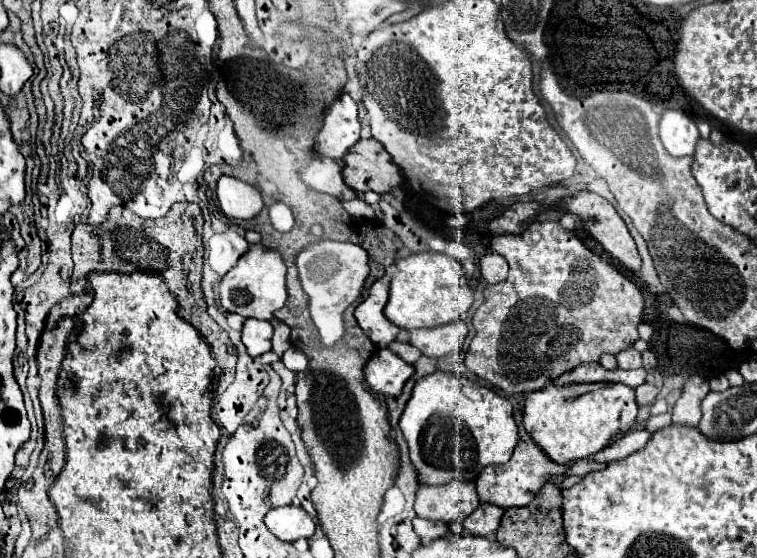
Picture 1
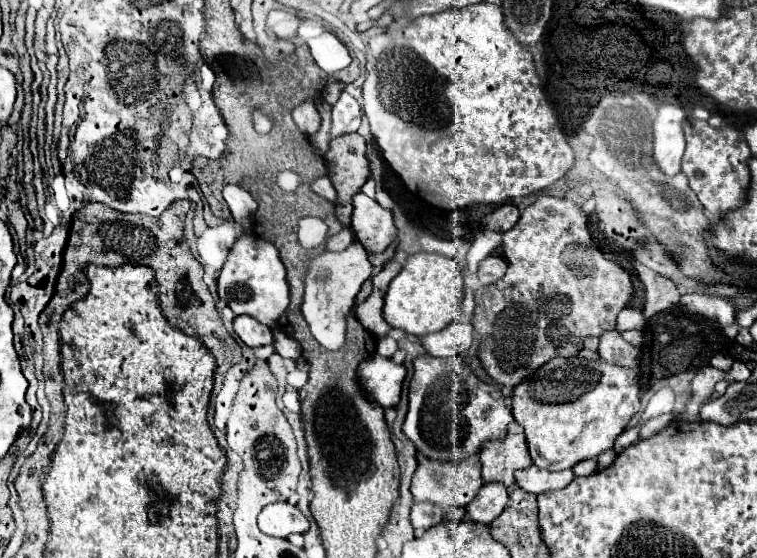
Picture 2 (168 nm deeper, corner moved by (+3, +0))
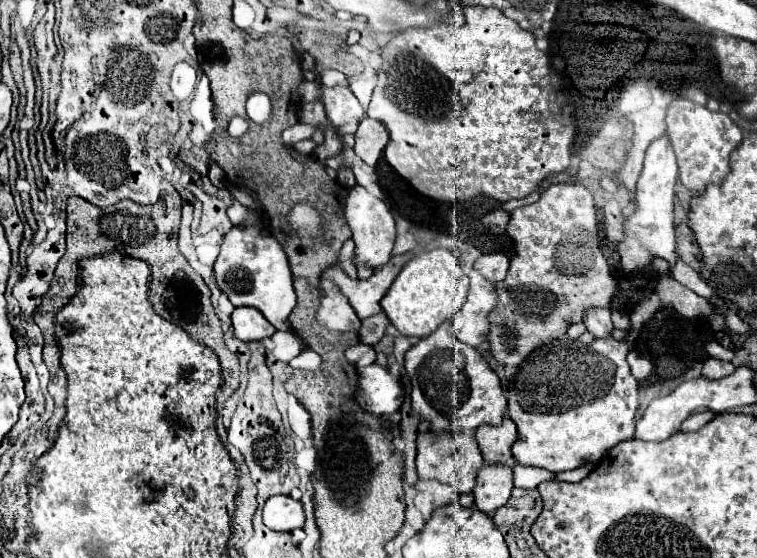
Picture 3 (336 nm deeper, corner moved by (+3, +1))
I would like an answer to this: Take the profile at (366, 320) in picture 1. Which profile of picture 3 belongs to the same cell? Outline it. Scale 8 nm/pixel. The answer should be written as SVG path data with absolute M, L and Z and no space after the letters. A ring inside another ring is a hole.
M406 252L400 256L392 256L390 262L384 266L384 270L378 270L370 276L370 280L352 280L346 276L346 272L334 264L328 266L322 272L322 278L328 278L330 282L336 282L336 286L340 288L340 292L348 298L350 306L354 308L356 316L360 320L378 314L380 308L380 300L382 296L388 292L390 284L394 282L394 278L400 274L400 270L404 268L404 264L408 260L414 258L414 252Z

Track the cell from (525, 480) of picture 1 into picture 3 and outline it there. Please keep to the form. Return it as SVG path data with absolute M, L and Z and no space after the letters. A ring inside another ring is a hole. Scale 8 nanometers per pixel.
M504 414L500 426L480 426L480 430L476 430L476 440L482 456L490 464L506 464L512 458L510 446L516 442L516 438L516 424L508 414Z

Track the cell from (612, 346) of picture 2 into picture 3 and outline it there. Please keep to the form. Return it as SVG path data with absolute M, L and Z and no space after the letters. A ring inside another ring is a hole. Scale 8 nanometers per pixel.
M610 308L588 310L588 314L584 314L584 326L594 334L594 338L606 338L614 328L610 322Z

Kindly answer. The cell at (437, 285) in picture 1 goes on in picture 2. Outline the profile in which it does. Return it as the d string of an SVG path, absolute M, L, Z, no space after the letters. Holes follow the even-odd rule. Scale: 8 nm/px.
M414 253L406 259L402 271L392 279L384 299L384 319L410 335L422 337L444 329L462 309L464 281L454 259L438 253Z

